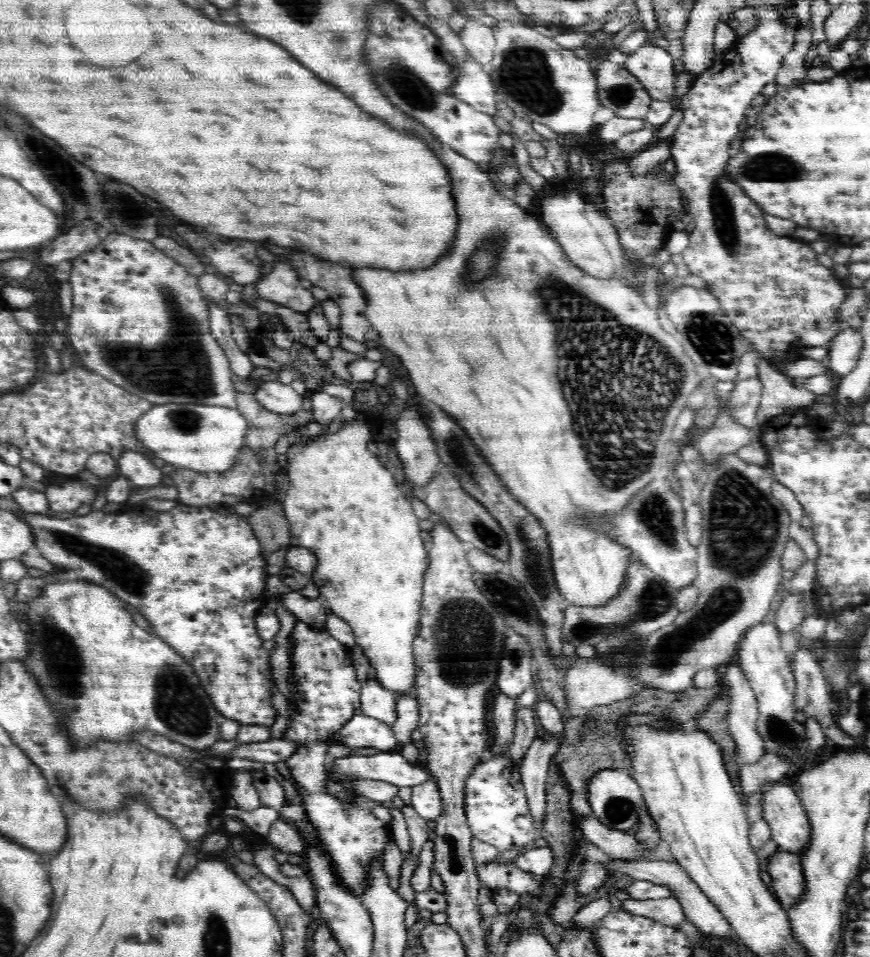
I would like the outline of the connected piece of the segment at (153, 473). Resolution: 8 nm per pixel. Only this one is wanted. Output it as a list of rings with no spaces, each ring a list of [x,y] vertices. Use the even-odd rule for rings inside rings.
[[[134,450],[124,452],[117,463],[120,476],[127,478],[135,487],[156,486],[164,480],[159,463]]]

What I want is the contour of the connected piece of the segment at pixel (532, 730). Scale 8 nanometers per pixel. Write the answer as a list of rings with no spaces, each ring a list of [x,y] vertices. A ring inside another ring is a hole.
[[[532,707],[519,708],[516,710],[514,738],[509,749],[508,757],[514,763],[522,763],[525,753],[538,737],[537,722],[535,721]]]

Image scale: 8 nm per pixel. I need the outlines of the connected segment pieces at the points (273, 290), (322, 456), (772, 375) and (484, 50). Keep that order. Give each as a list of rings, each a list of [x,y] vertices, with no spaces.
[[[278,262],[272,272],[257,281],[256,296],[302,313],[312,310],[317,302],[312,292],[300,285],[296,271],[282,262]]]
[[[363,417],[342,425],[333,426],[326,432],[326,438],[318,440],[316,437],[310,441],[300,440],[289,446],[286,453],[286,472],[288,478],[287,489],[285,490],[285,499],[283,500],[283,511],[290,525],[290,536],[293,544],[302,548],[310,548],[314,556],[318,558],[316,570],[312,574],[311,582],[318,588],[320,597],[325,598],[326,606],[334,616],[346,621],[352,632],[354,632],[355,642],[364,656],[368,658],[373,667],[376,676],[376,682],[380,683],[389,693],[396,692],[401,696],[410,696],[415,687],[415,659],[413,652],[413,643],[416,636],[420,634],[420,610],[422,610],[423,599],[423,580],[426,569],[429,567],[429,552],[424,549],[424,540],[420,536],[419,519],[414,515],[412,505],[402,492],[399,484],[394,481],[392,473],[380,463],[376,455],[368,452],[366,444],[371,440],[370,429],[366,426]]]
[[[768,362],[757,364],[757,376],[763,381],[763,394],[760,397],[760,405],[756,420],[762,422],[776,414],[784,414],[790,408],[798,406],[811,406],[820,398],[820,395],[808,391],[804,387],[793,387],[786,376],[778,374],[768,366]]]
[[[467,16],[466,19],[463,29],[459,32],[462,44],[466,47],[468,56],[476,63],[480,63],[480,67],[486,72],[490,72],[495,47],[493,27],[488,27]]]

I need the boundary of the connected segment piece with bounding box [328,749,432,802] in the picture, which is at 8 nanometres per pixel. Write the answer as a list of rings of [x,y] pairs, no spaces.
[[[399,749],[389,752],[378,752],[374,756],[352,756],[351,754],[345,758],[330,759],[328,763],[328,782],[332,780],[334,784],[340,784],[348,791],[348,798],[352,802],[355,797],[359,796],[359,792],[353,790],[351,782],[354,779],[372,779],[384,781],[397,787],[400,786],[416,786],[422,782],[432,780],[430,771],[425,767],[418,766],[417,764],[410,764],[400,754]]]

